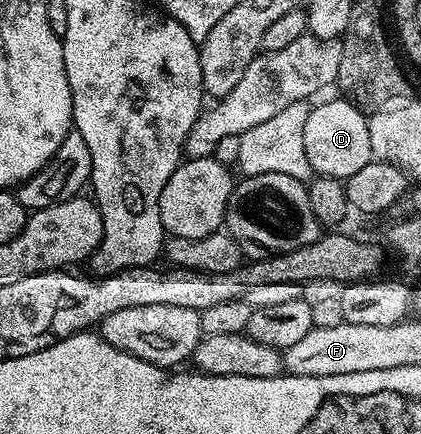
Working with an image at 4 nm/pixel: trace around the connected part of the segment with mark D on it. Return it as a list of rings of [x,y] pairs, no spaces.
[[[345,98],[330,100],[327,104],[314,104],[308,114],[308,122],[304,122],[304,154],[312,166],[315,174],[320,176],[331,176],[345,182],[356,170],[368,166],[371,162],[370,139],[368,138],[368,116],[361,112],[355,104]]]

